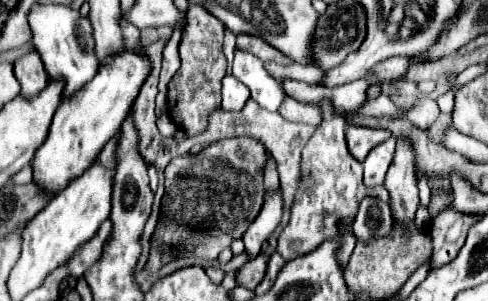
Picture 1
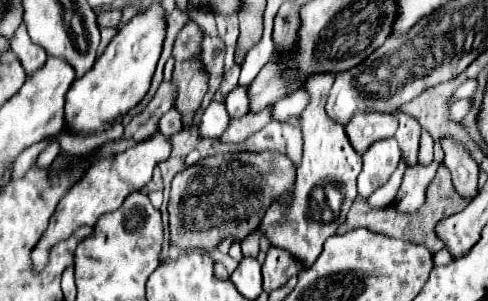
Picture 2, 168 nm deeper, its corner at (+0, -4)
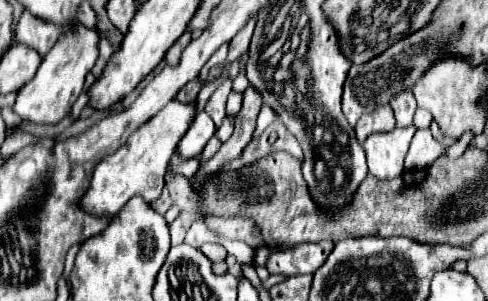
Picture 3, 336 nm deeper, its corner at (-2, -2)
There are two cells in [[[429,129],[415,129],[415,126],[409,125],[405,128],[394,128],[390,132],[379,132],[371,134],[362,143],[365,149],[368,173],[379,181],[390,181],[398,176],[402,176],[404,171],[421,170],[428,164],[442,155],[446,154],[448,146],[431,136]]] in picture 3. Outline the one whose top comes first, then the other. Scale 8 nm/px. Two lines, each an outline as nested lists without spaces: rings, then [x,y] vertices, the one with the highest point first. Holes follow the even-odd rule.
[[[415,126],[394,128],[390,132],[371,134],[362,143],[368,173],[379,181],[390,181],[404,174],[404,161],[415,135]]]
[[[416,129],[404,161],[404,171],[421,170],[442,155],[446,154],[448,146],[431,136],[429,129]]]

